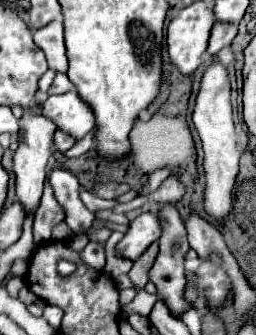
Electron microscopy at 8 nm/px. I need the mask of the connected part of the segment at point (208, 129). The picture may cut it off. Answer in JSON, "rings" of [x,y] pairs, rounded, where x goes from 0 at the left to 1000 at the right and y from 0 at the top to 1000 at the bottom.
{"rings":[[[824,185],[785,233],[785,263],[770,281],[754,370],[793,424],[793,513],[801,513],[801,633],[848,663],[879,663],[910,621],[910,567],[934,519],[934,442],[918,412],[918,370],[902,352],[902,269],[895,269],[895,221],[863,185]]]}

